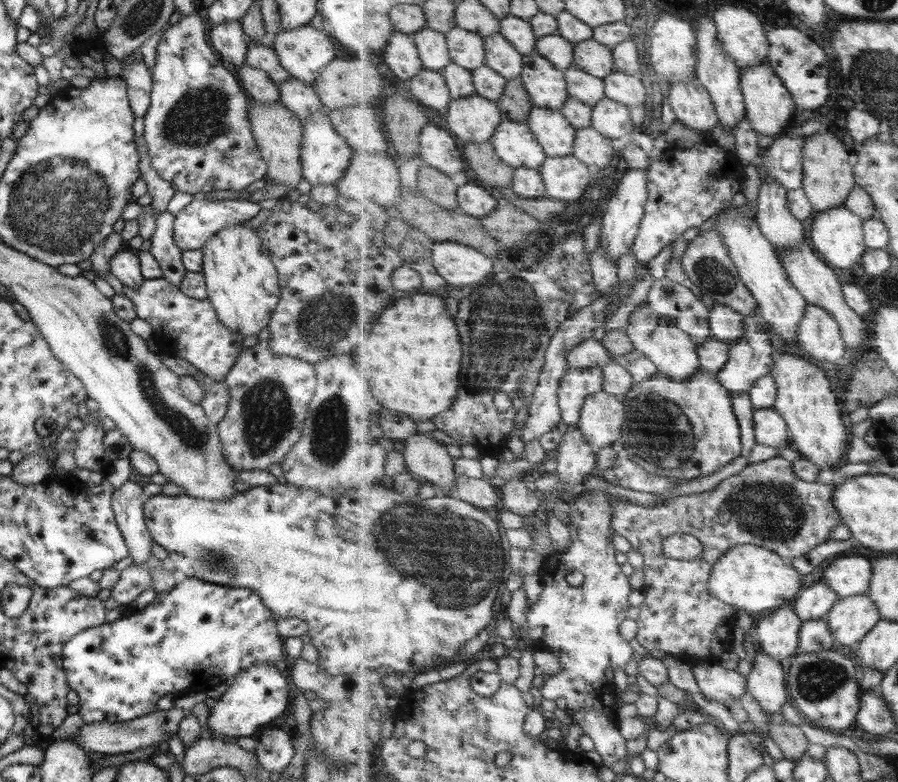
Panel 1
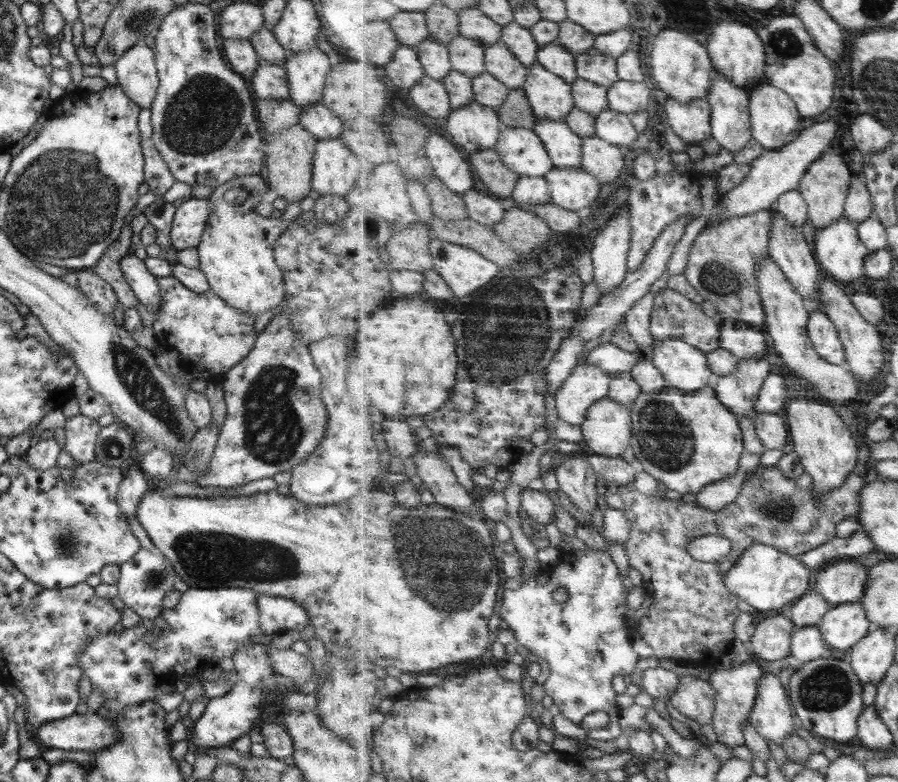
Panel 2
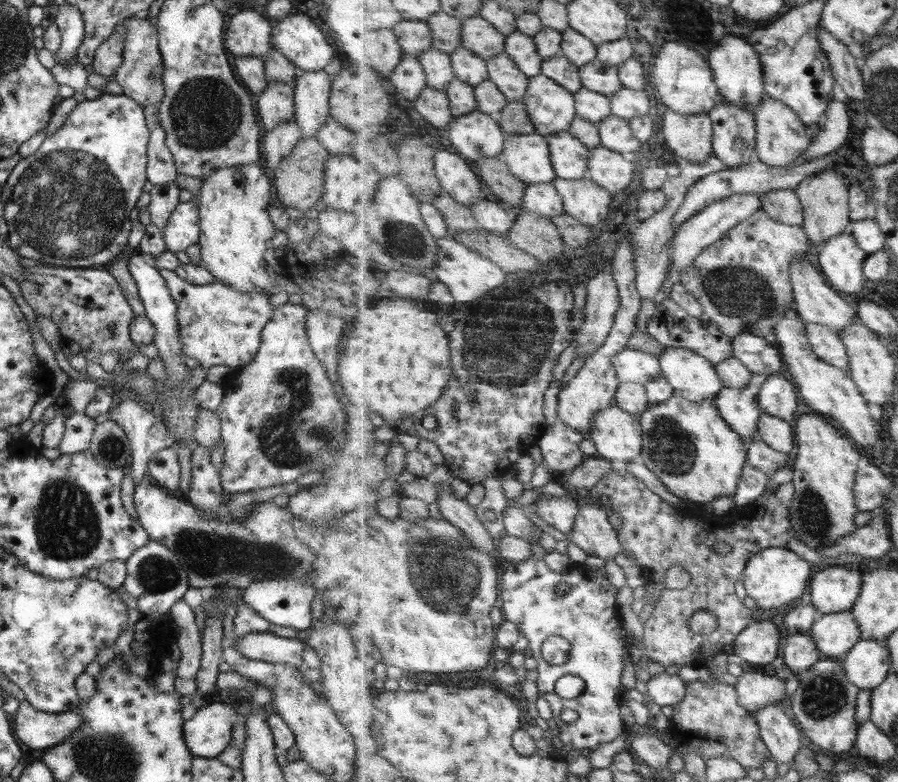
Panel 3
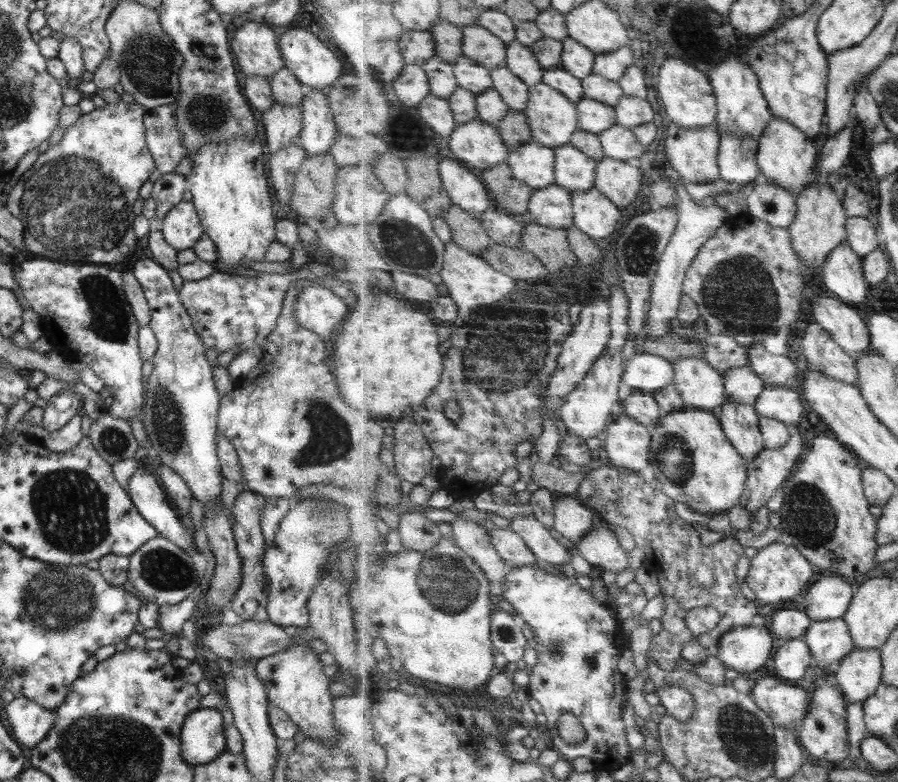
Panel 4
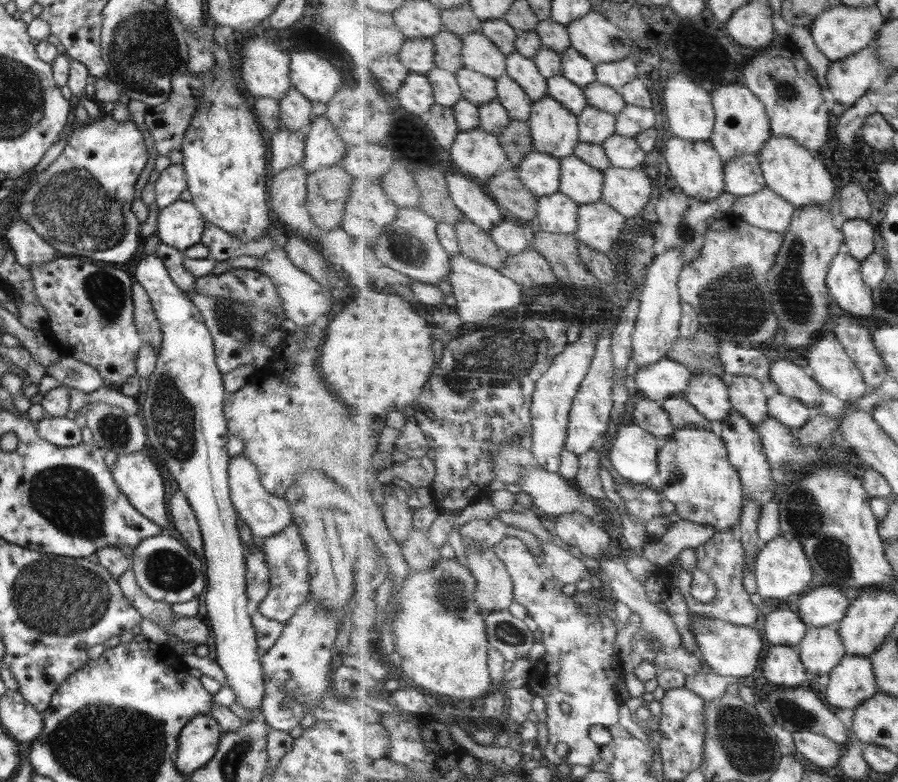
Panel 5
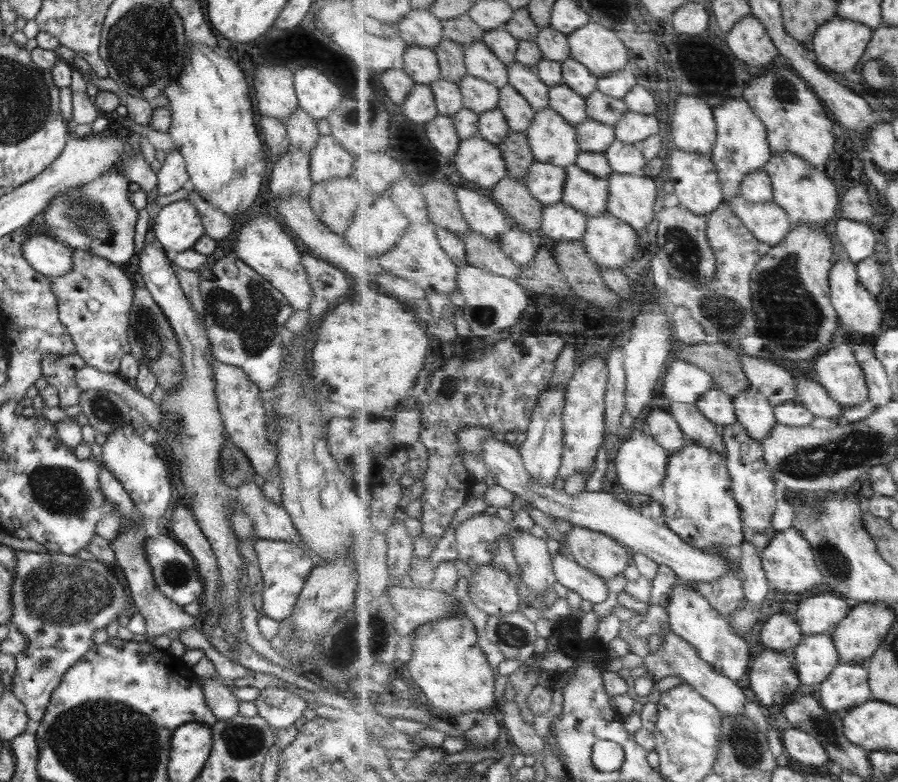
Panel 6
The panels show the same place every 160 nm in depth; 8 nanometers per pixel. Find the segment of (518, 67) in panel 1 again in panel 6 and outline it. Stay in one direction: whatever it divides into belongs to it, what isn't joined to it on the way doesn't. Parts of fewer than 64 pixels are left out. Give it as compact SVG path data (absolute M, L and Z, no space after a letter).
M511 84L500 89L501 100L498 109L503 112L513 131L526 132L531 127L536 111L529 101Z

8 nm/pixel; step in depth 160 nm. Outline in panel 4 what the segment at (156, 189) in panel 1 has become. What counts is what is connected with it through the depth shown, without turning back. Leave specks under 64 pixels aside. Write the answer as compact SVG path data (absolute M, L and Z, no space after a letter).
M175 104L147 109L143 115L146 145L153 159L154 167L163 176L173 172L173 168L184 157L180 134L175 128Z

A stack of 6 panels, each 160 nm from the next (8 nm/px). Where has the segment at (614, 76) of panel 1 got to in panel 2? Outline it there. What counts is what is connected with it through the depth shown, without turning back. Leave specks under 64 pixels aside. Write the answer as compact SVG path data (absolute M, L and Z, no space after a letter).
M619 79L608 88L609 109L623 114L652 111L653 90L647 82L638 83Z

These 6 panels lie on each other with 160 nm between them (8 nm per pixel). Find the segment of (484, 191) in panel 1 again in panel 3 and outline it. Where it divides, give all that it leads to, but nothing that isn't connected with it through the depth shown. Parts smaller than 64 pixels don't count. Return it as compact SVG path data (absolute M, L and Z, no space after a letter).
M498 199L476 202L471 206L472 213L479 221L480 229L507 238L514 223L514 212L505 210Z

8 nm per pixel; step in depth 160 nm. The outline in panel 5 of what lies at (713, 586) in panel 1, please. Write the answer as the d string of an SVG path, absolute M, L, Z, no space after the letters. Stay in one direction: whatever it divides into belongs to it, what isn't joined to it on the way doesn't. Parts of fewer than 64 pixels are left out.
M783 535L775 538L758 552L754 564L757 593L763 598L789 598L793 594L808 592L808 586L815 578L811 561L800 540L788 539Z

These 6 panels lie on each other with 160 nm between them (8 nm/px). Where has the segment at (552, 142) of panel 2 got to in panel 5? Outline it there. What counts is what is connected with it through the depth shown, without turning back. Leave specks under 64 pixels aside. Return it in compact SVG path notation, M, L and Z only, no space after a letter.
M576 154L563 157L561 163L560 192L578 204L591 204L602 200L604 171L595 168Z

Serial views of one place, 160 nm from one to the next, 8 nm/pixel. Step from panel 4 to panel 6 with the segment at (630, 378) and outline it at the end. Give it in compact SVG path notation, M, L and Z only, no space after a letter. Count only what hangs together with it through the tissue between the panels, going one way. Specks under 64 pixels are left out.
M673 357L666 366L662 394L671 402L696 404L705 392L716 387L708 372L686 360Z

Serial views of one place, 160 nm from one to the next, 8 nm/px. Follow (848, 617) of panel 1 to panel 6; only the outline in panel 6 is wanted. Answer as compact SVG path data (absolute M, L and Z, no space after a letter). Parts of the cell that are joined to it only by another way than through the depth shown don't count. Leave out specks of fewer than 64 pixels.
M827 633L804 634L794 652L803 689L827 680L841 662L836 642Z

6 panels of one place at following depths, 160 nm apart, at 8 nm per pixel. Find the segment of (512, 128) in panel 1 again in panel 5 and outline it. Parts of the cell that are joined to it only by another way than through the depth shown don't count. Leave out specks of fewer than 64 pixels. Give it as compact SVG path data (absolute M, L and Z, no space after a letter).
M533 150L516 166L518 177L537 196L549 196L560 192L561 163L551 153Z

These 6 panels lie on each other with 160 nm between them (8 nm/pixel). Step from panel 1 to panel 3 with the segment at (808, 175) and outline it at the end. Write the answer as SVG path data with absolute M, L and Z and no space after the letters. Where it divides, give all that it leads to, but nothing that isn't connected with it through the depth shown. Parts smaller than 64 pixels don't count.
M833 166L823 172L807 177L794 190L802 202L805 222L803 228L808 234L811 245L823 246L832 236L843 233L847 224L853 221L850 217L850 187L843 182L843 174L835 172Z

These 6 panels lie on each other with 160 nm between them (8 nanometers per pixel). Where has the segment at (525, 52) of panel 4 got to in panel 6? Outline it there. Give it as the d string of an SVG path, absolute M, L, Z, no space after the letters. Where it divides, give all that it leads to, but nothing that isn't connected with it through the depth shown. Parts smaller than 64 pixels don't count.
M519 61L508 66L510 83L529 101L536 112L550 107L550 88L538 73L534 73L528 66Z

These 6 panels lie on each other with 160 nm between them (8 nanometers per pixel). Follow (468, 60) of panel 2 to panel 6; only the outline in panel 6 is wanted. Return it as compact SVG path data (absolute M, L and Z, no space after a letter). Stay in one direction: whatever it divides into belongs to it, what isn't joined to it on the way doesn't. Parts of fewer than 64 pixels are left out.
M468 74L463 77L459 85L464 96L465 108L479 115L487 110L498 109L501 100L500 88L493 86L487 80Z

